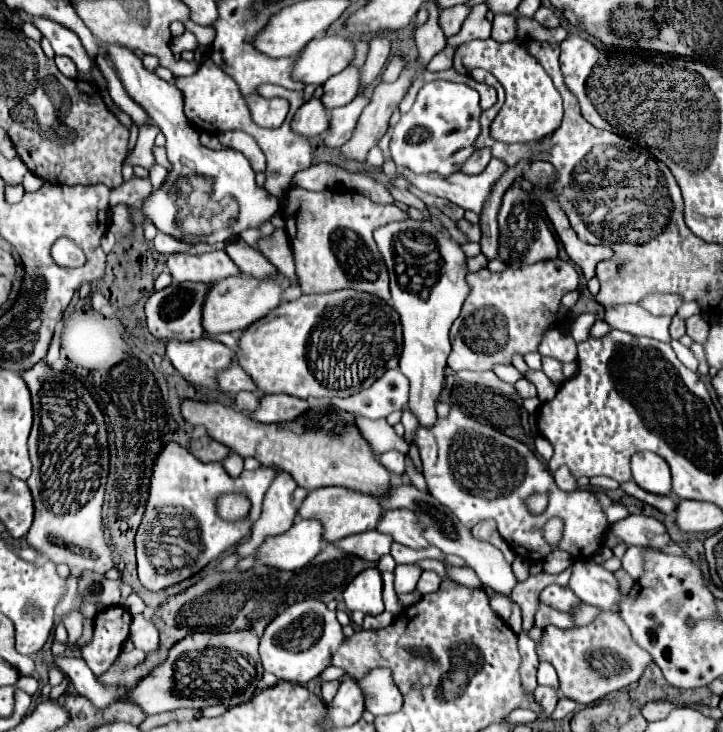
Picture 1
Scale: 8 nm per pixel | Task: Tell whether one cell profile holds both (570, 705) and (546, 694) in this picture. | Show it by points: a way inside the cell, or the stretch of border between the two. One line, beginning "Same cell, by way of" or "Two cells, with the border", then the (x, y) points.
Two cells, with the border (544, 714), (550, 715), (553, 712), (553, 709), (556, 709), (558, 700), (561, 698), (561, 695)

